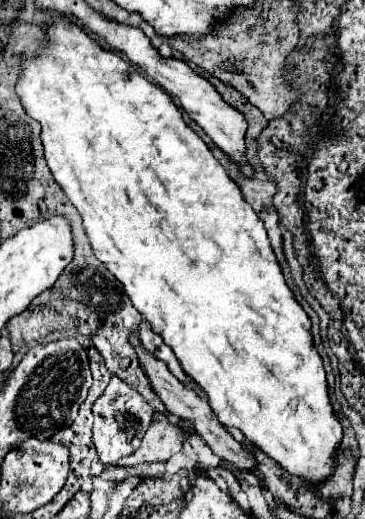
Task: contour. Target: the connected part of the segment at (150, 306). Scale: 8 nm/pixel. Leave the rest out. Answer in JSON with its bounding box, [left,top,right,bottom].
[17,20,341,482]

